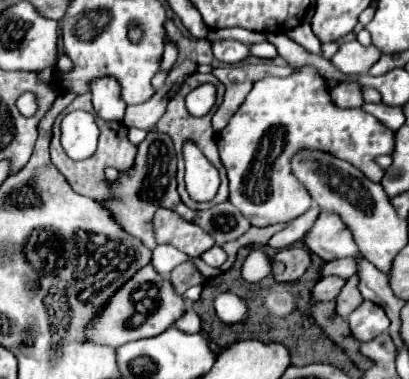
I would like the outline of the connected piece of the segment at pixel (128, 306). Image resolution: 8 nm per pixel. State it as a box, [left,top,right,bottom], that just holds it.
[86,265,186,347]

